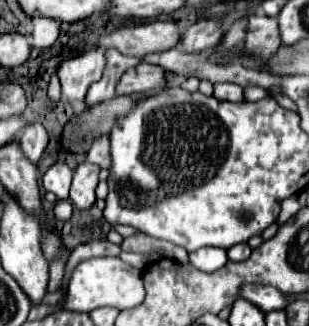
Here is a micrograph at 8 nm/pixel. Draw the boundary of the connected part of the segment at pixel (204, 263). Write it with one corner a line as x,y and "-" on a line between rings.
200,248
196,252
190,252
190,264
202,272
220,270
226,262
228,258
224,248

